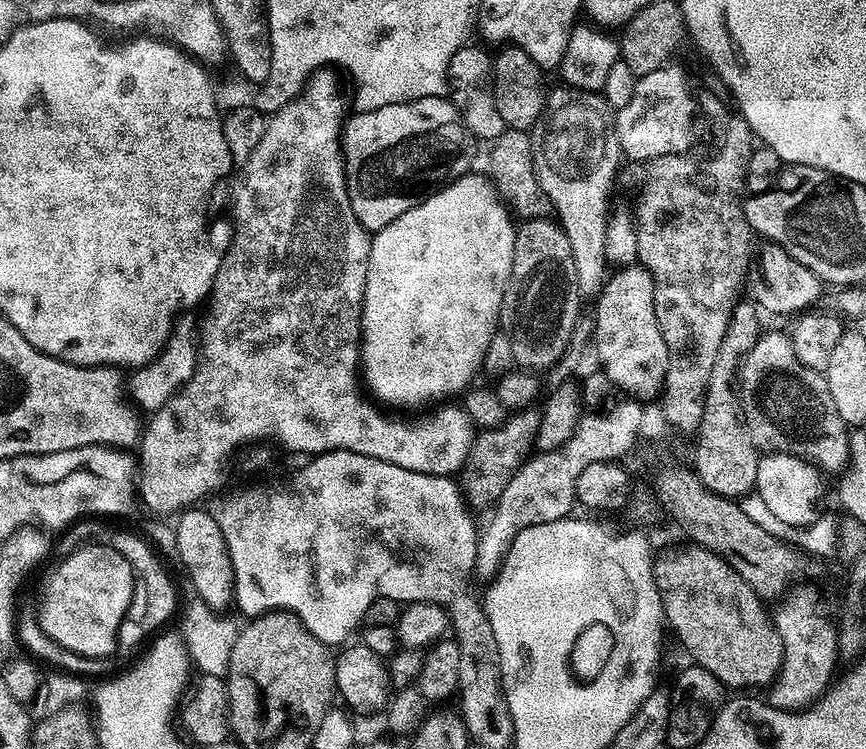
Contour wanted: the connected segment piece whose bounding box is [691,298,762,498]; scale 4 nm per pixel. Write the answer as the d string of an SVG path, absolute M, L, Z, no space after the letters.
M737 299L732 307L732 317L728 320L726 338L718 350L714 370L710 370L710 382L706 386L706 398L702 406L702 418L698 430L694 433L696 449L692 452L691 463L696 477L718 496L742 498L749 495L756 487L758 462L761 453L754 446L746 430L744 420L740 417L740 397L736 387L736 368L740 359L754 346L759 338L762 325L761 313L751 299Z

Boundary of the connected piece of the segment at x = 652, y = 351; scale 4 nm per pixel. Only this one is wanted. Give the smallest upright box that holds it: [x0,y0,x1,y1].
[594,262,668,398]

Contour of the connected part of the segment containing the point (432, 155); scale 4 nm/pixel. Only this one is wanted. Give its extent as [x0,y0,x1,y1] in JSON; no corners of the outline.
[340,96,474,234]

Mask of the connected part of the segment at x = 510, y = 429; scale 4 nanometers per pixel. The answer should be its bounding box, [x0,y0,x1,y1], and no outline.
[458,406,541,505]

